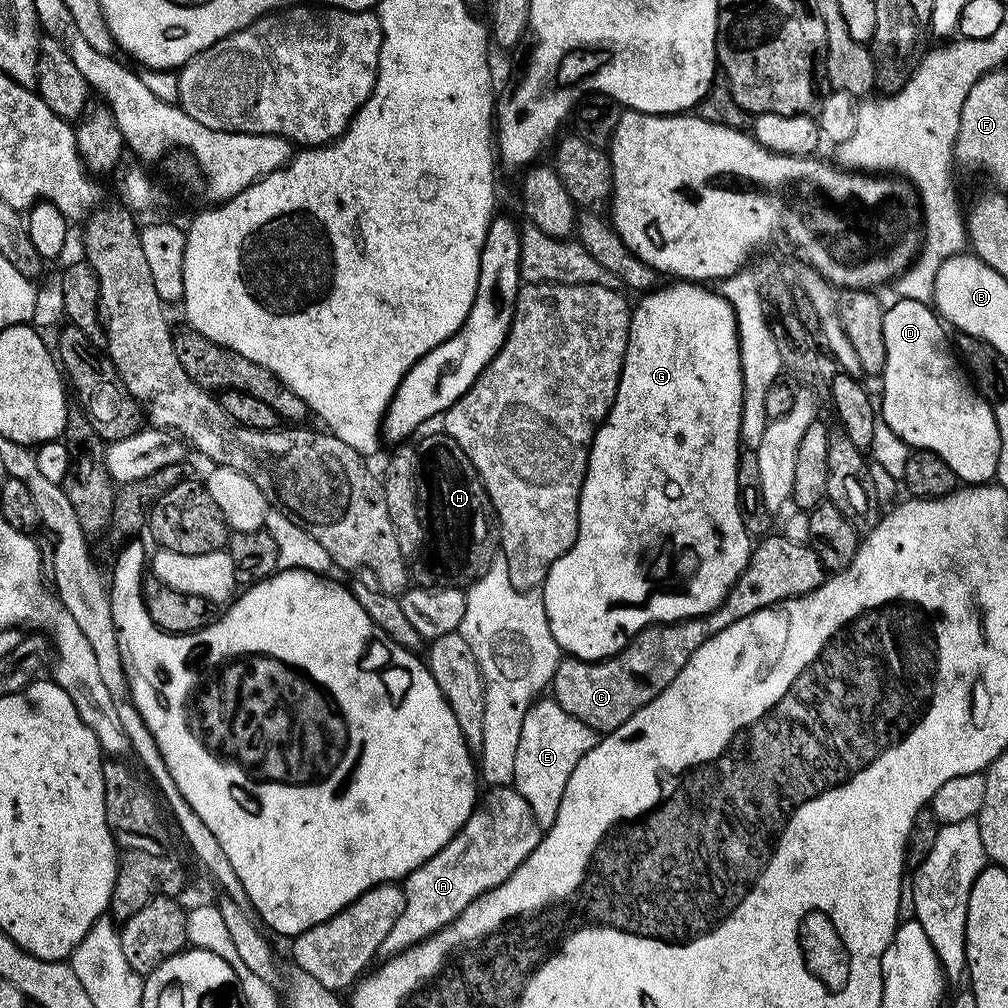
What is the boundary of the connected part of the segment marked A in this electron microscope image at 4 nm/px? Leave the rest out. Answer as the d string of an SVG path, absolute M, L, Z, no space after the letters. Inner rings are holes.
M496 786L489 792L454 839L403 881L404 909L380 947L385 957L407 951L454 922L469 902L498 887L540 843L542 829L515 787Z

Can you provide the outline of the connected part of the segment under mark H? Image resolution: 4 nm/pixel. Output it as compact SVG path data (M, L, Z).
M437 430L433 436L425 438L421 444L418 444L416 453L420 459L420 474L423 477L420 485L420 499L422 501L422 516L426 521L426 532L428 528L428 549L424 552L424 561L420 565L415 565L414 576L421 580L421 585L434 586L436 584L441 589L451 589L453 586L468 586L480 579L484 575L489 564L492 563L498 552L498 517L495 508L492 507L492 502L489 493L486 491L486 485L480 481L480 475L476 473L476 468L468 460L466 450L462 450L462 446L458 446L458 442L454 442L454 438L450 438L448 433L443 430Z

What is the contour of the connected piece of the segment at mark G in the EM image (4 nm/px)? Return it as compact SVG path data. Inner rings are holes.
M668 282L665 288L645 291L641 300L631 309L628 327L628 345L616 396L608 415L599 421L588 446L588 462L584 466L584 478L580 481L580 505L578 506L578 530L574 546L562 554L544 577L542 595L544 609L554 634L554 642L561 653L577 660L607 660L622 651L633 636L653 624L675 624L703 618L723 604L728 592L736 585L736 579L744 573L752 554L754 540L748 537L744 516L740 513L740 417L744 414L744 379L740 369L740 339L736 336L736 315L726 297L700 282Z

